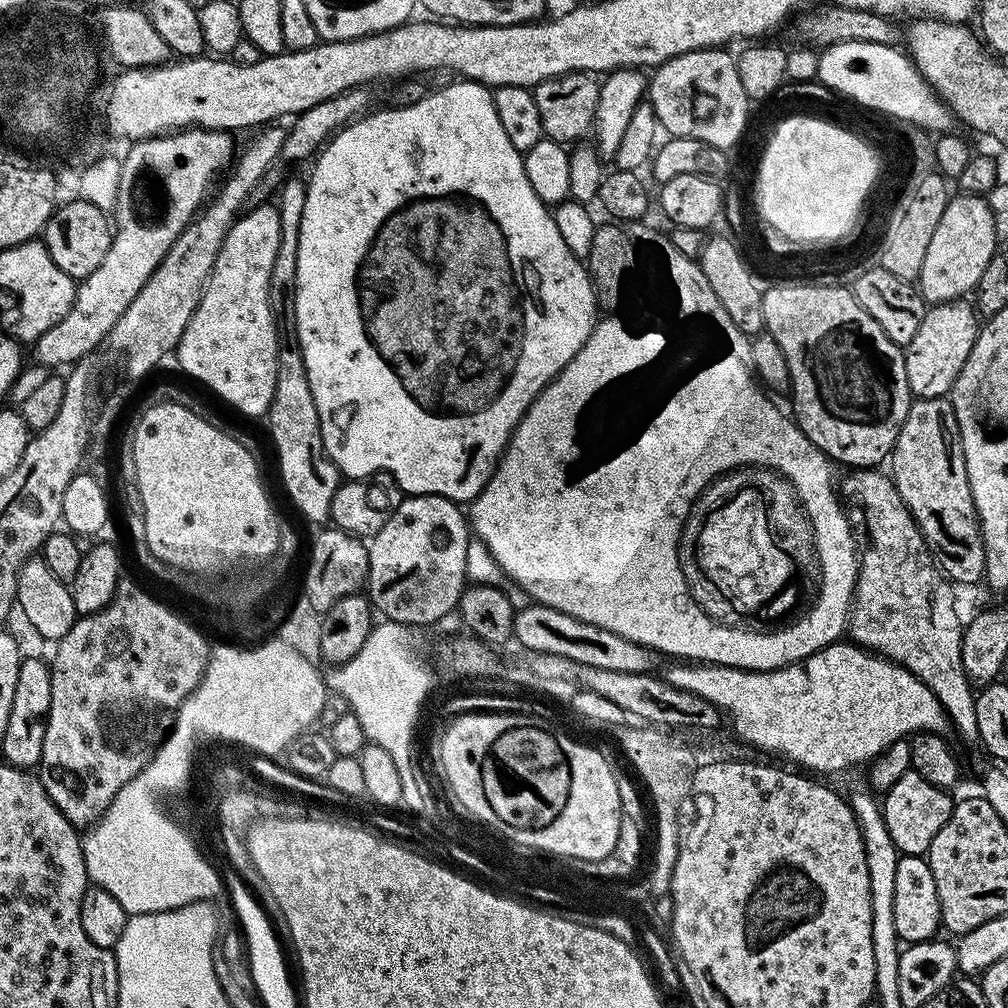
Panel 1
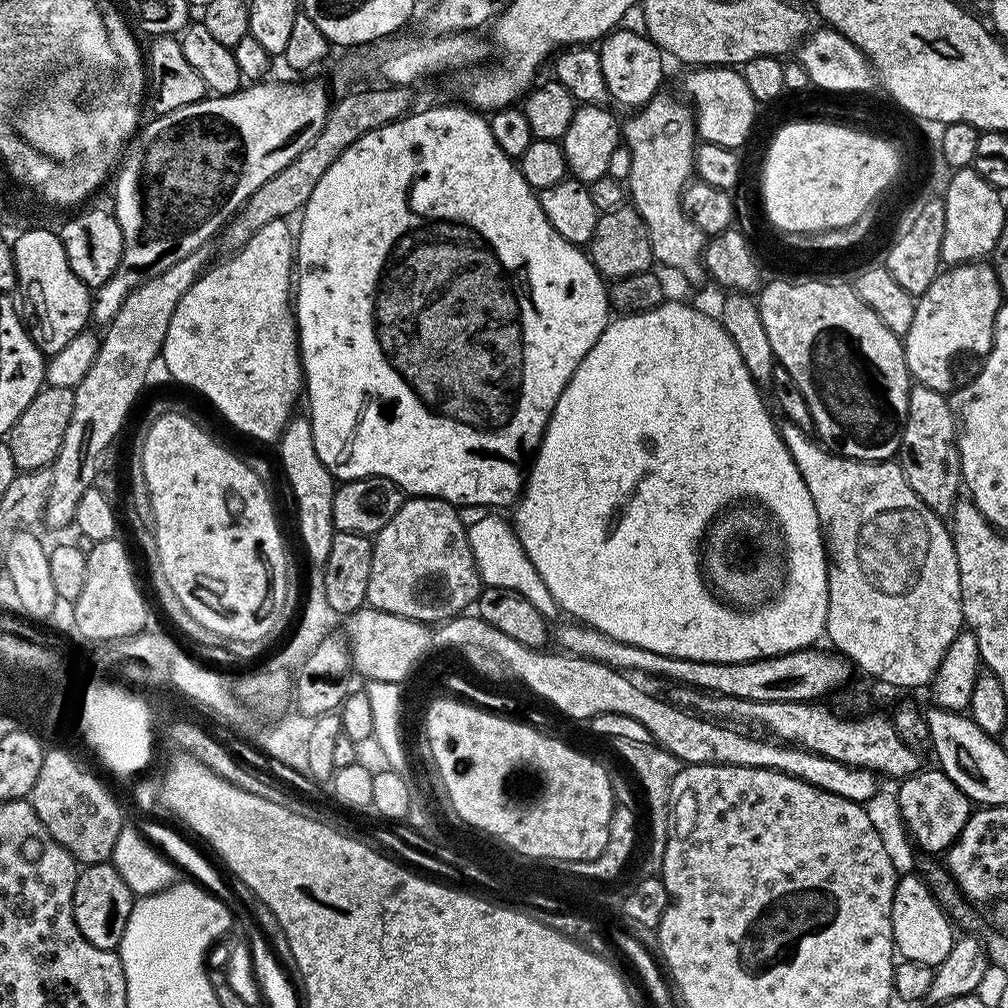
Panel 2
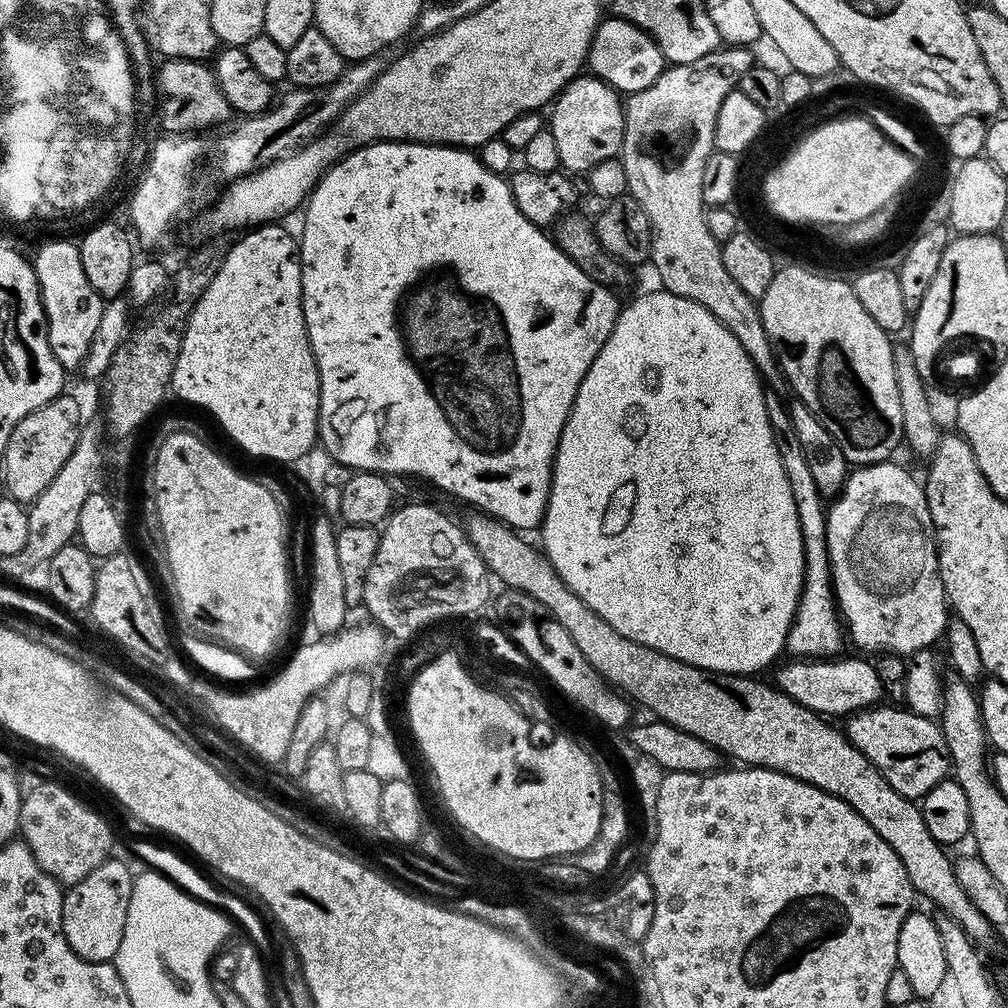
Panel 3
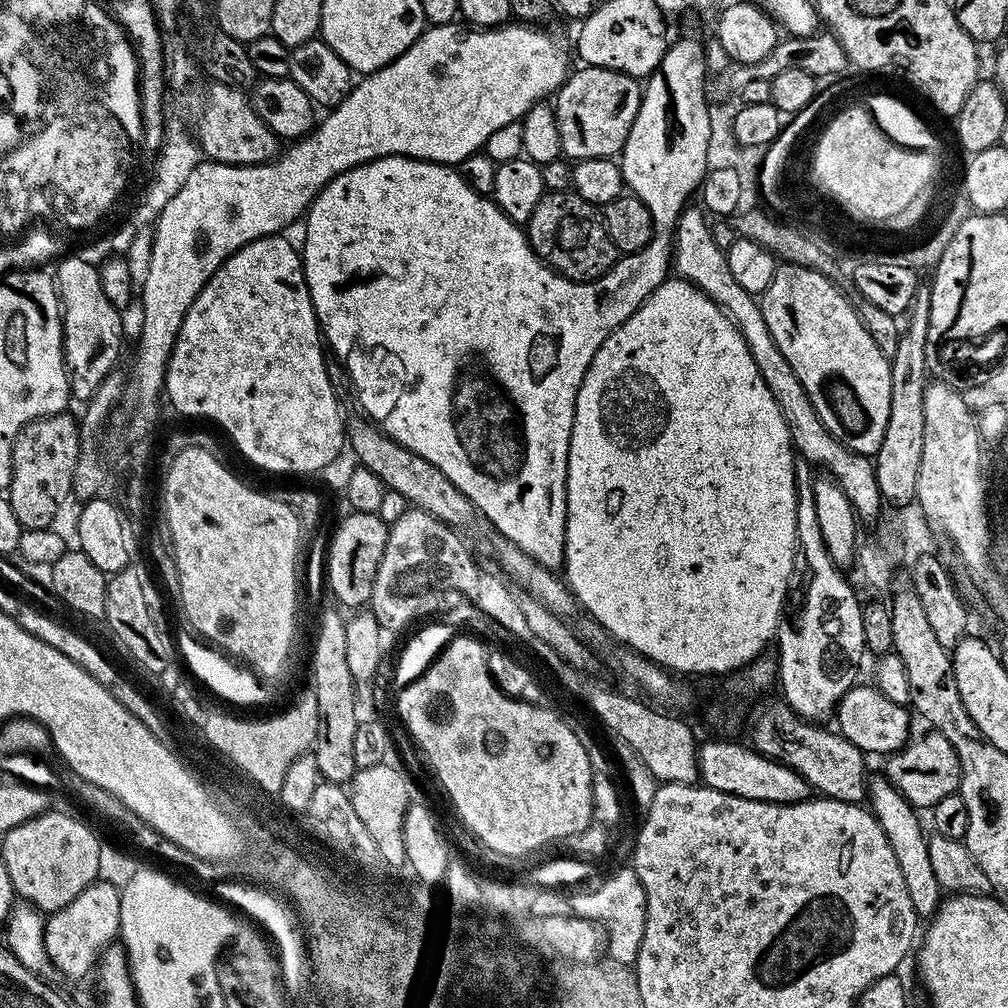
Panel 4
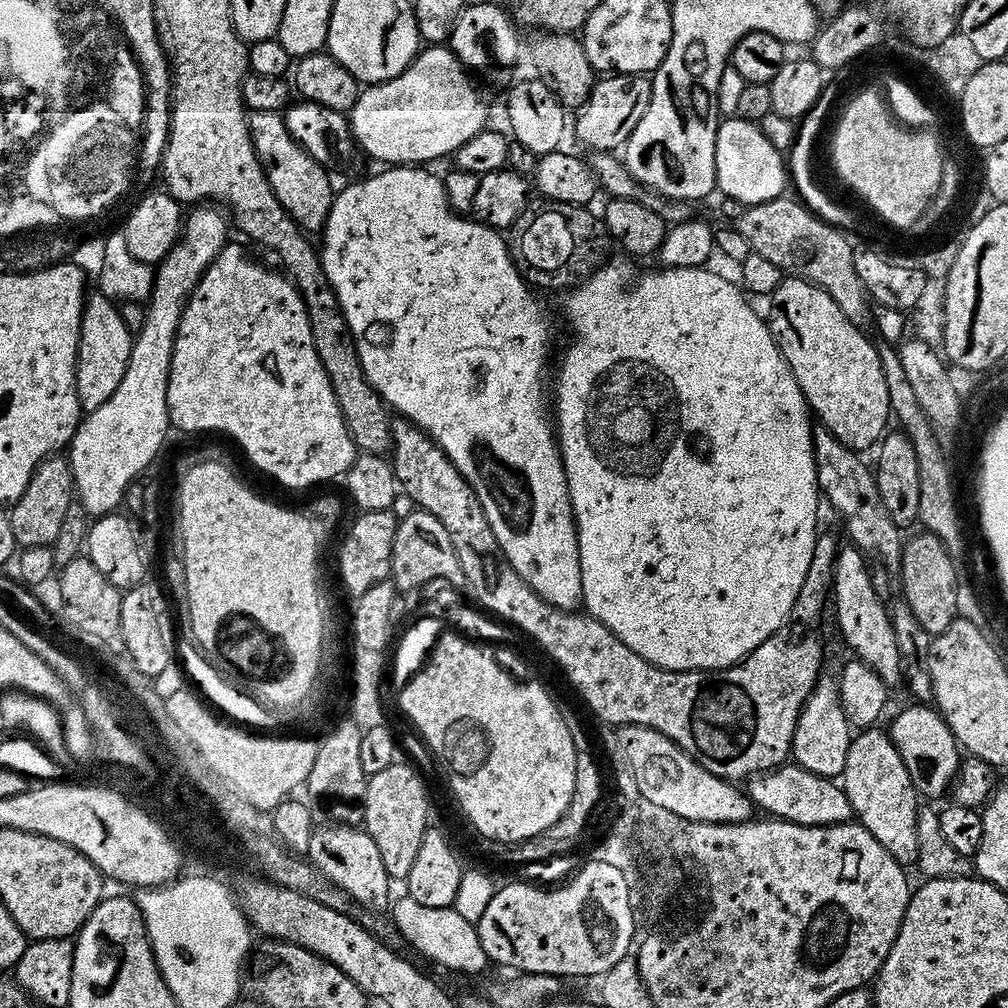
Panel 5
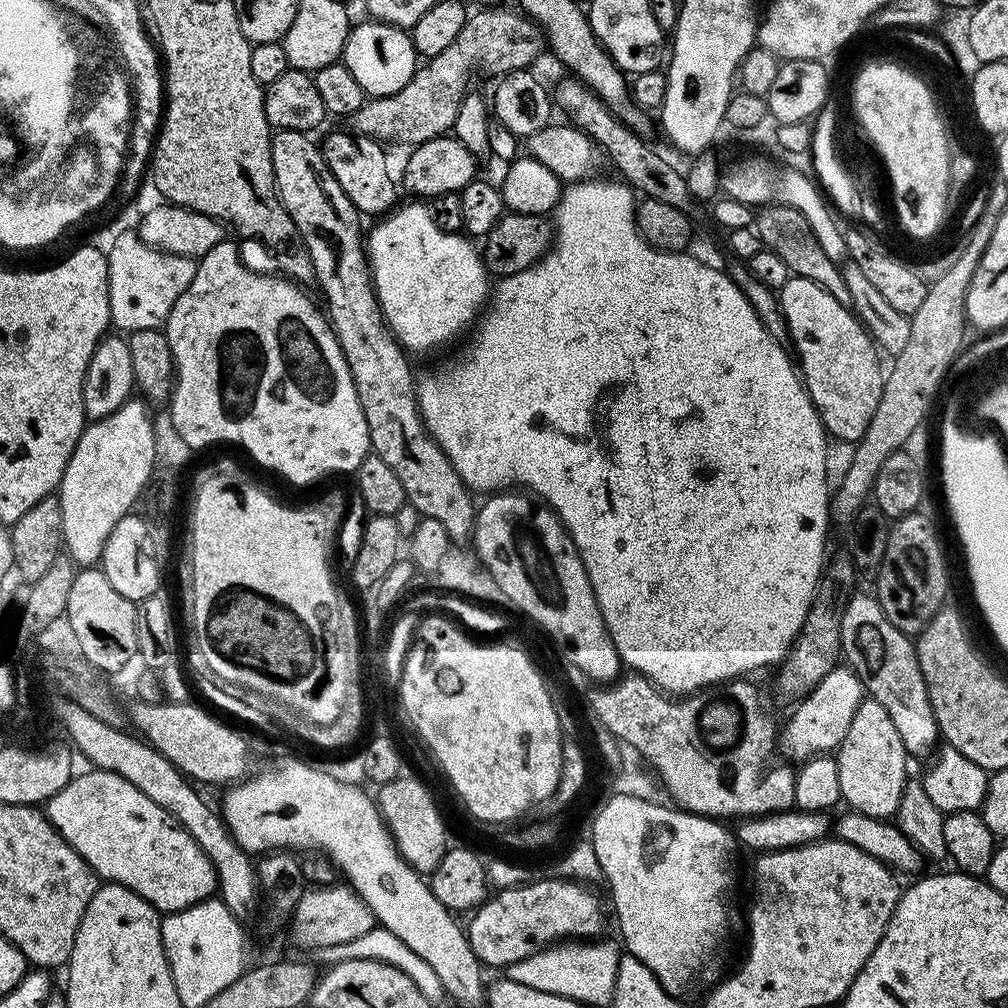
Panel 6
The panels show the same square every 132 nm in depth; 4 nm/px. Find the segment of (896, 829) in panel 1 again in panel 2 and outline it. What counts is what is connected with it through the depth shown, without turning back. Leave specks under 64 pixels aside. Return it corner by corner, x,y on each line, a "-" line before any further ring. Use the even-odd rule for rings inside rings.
925,767
912,776
905,776
899,781
900,789
896,792
896,804
900,807
900,816
912,835
912,840
924,852
947,853
948,847
962,834
962,826
971,818
974,805
945,772
939,767

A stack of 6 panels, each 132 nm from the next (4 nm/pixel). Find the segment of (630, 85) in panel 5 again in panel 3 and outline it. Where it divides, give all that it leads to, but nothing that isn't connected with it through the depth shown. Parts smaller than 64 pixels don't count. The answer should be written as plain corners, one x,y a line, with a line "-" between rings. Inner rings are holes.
591,74
573,79
555,97
548,131
554,134
561,167
572,174
587,173
598,162
611,160
624,143
624,107
615,88

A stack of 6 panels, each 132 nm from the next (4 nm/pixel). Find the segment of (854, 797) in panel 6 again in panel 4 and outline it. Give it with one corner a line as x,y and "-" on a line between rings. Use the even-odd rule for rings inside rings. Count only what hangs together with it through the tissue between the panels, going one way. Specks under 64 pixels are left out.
873,775
869,779
866,800
870,805
872,815
882,826
890,842
890,850
894,850
894,858
898,858
898,866
902,869
902,878
906,882
906,891
910,894
910,903
914,905
917,917
932,917
940,907
942,890
930,866
928,836
923,826
920,825
919,818
916,817
919,816
917,809
913,808
911,802
883,775

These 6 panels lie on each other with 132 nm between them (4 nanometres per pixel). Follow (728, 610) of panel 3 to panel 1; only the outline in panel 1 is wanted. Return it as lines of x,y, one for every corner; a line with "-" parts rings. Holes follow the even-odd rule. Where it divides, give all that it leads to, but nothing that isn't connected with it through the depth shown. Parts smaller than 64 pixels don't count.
601,319
592,329
590,338
586,338
582,350
578,350
578,354
570,358
568,365
556,375
555,380
541,390
538,398
526,410
526,414
512,431
512,436
504,447
504,455
500,457
499,464
492,471
488,484
477,494
475,500
471,501
471,531
475,539
483,543
489,554
493,556
494,562
504,572
505,577
509,581
513,580
511,583
524,591
535,603
545,604
554,610
562,610
562,614
570,614
582,622
590,622
594,626
614,630
614,634
622,634
622,638
630,638
634,642
650,646
665,657
676,656
672,658
683,658
688,662
719,664
725,668
745,668
748,672
769,672
775,668
784,668
788,664
797,664
799,660
806,659
810,654
837,643
845,635
848,613
852,610
852,595
856,589
858,548
856,552
856,540
852,537
848,516
840,505
841,497
838,495
837,485
836,488
832,485
833,461
829,460
822,450
818,450
818,446
814,446
814,442
810,442
806,434
802,434
795,419
788,417
787,420
767,398
769,399
765,389
757,383
753,373
730,355
715,356
714,353
707,352
696,344
687,344
686,341
679,340
678,337
671,336
660,328
631,328
624,320
-
758,463
764,468
773,469
768,471
762,468
748,468
730,472
733,468
744,468
747,464
-
780,475
792,484
790,491
786,492
788,498
786,506
794,504
796,508
803,504
804,512
808,515
806,528
804,530
794,528
790,530
788,536
792,536
794,540
798,538
804,540
804,536
814,538
816,560
820,564
818,591
812,608
801,620
796,620
784,628
778,628
775,632
754,632
751,629
756,622
756,614
762,606
762,600
771,596
772,591
783,584
784,576
788,576
788,560
784,560
784,552
780,552
780,548
770,552
772,556
776,556
774,562
776,570
772,570
770,578
766,578
764,572
756,576
752,574
754,564
766,568
764,558
762,562
750,560
750,554
766,556
766,546
770,546
768,533
765,531
766,498
764,496
768,494
768,486
774,486
-
711,480
716,481
700,496
700,491

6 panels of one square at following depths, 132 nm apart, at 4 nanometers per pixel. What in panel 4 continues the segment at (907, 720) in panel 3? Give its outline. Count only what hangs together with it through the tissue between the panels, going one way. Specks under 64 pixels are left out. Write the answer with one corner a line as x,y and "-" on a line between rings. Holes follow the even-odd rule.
928,730
925,736
909,739
899,752
887,757
883,771
887,780
901,792
912,807
917,810
930,810
942,798
955,796
960,790
960,763
954,746
935,730

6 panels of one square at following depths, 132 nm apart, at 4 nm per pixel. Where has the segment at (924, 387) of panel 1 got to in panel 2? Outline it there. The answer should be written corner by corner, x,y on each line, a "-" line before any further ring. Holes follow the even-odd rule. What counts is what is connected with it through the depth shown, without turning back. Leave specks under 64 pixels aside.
991,263
957,264
941,271
940,275
936,277
936,281
917,299
914,322
910,322
910,330
902,337
909,377
915,383
926,386
930,390
938,390
945,394
951,393
952,359
959,352
986,354
991,350
992,331
996,325
996,315
1001,303
1002,293

